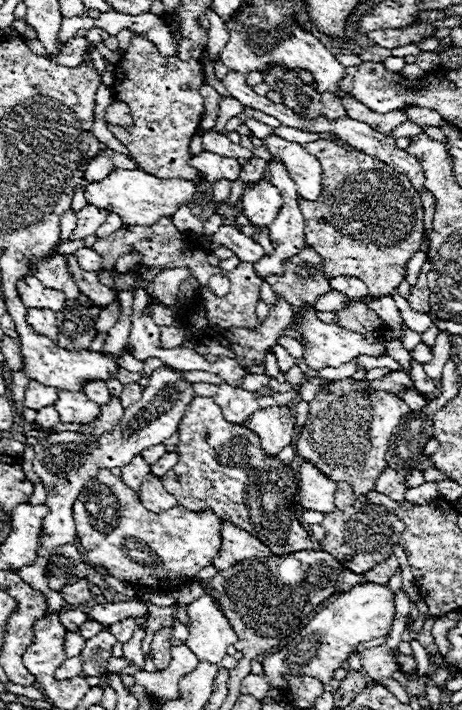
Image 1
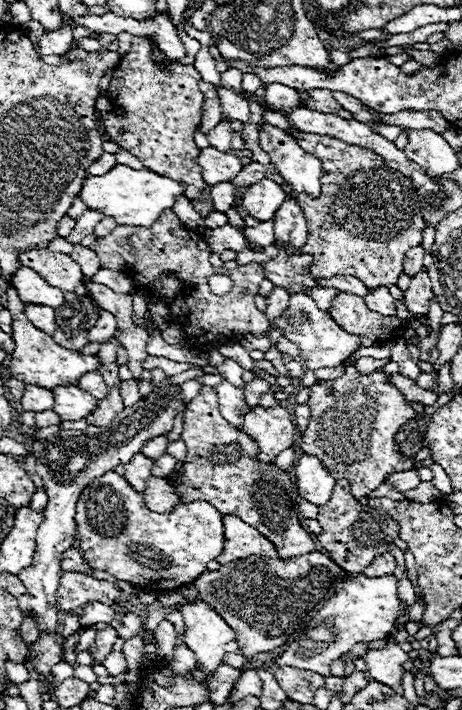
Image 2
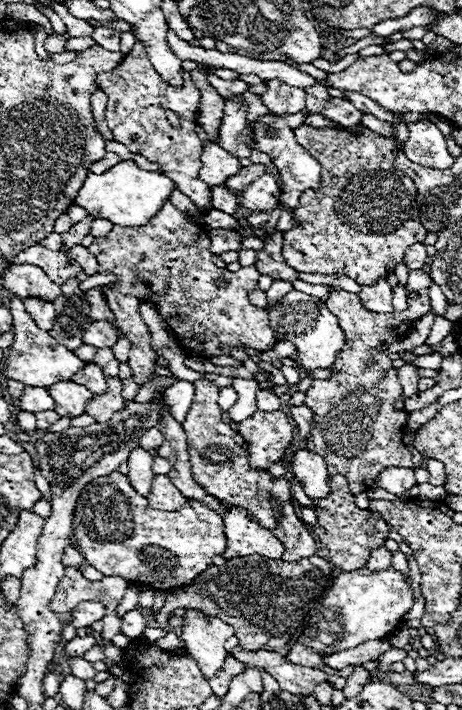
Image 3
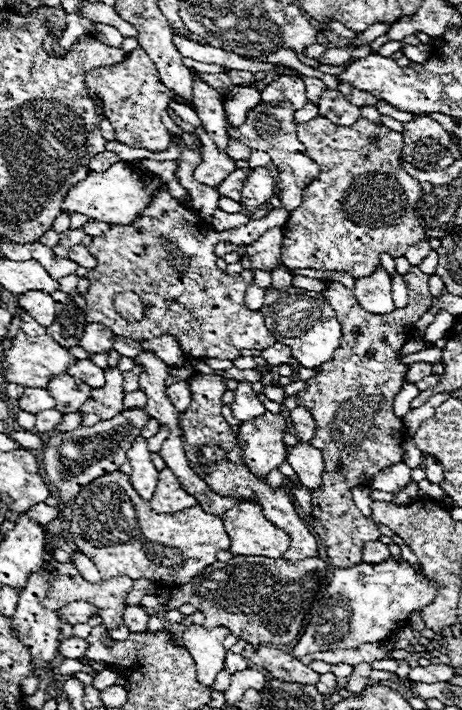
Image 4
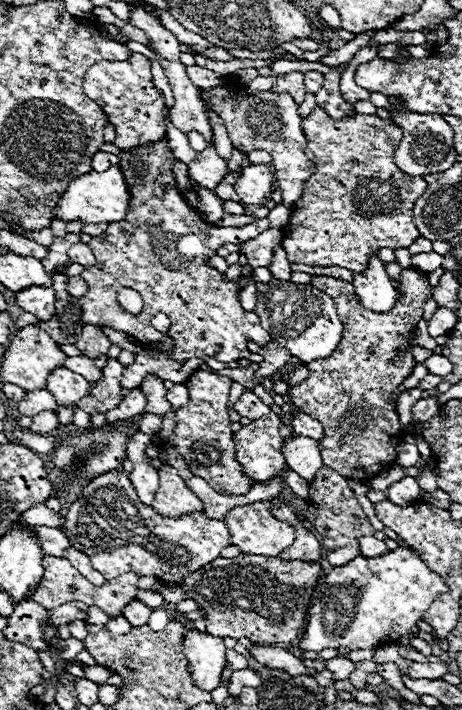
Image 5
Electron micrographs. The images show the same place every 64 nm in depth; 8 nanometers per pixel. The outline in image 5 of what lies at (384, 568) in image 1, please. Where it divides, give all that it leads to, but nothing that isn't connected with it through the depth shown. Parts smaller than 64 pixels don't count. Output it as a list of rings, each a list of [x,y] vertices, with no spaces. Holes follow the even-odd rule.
[[[362,536],[362,540],[360,540],[360,552],[362,552],[362,556],[366,556],[366,558],[376,558],[376,556],[386,554],[388,548],[386,548],[384,542],[376,540],[374,536]]]

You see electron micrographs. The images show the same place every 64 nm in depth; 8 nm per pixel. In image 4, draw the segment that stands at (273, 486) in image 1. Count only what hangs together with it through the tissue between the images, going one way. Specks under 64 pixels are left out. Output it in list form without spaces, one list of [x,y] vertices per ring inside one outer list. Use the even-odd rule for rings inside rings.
[[[196,374],[190,378],[190,390],[192,390],[192,404],[190,408],[180,416],[180,428],[186,438],[186,456],[190,460],[192,470],[220,496],[226,498],[244,498],[260,504],[262,514],[268,522],[282,528],[290,536],[290,546],[286,552],[288,560],[302,560],[310,556],[318,556],[318,542],[312,536],[312,532],[306,528],[306,524],[296,514],[296,508],[292,504],[292,498],[286,490],[286,486],[272,488],[266,484],[264,478],[252,474],[244,462],[242,462],[242,448],[236,440],[234,430],[226,420],[222,418],[222,394],[228,390],[222,376],[214,374]]]

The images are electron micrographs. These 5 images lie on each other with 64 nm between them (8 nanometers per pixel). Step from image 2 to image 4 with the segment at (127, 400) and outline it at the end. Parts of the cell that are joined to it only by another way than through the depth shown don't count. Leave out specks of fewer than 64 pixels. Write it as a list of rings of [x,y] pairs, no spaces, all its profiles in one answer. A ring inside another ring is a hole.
[[[134,368],[132,372],[126,372],[124,374],[124,392],[138,390],[138,376],[140,376],[140,370],[138,368]]]

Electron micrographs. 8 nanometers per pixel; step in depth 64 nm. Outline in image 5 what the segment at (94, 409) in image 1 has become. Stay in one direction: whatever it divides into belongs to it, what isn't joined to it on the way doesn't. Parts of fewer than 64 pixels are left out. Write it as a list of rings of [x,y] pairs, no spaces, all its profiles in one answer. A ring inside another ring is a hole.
[[[56,368],[46,382],[46,390],[52,392],[60,406],[76,406],[80,398],[90,394],[90,384],[68,368]]]

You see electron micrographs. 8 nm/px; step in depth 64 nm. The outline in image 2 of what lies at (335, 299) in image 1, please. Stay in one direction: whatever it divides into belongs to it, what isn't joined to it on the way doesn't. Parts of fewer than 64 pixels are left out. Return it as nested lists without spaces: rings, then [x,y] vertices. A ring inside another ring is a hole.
[[[318,288],[310,292],[310,298],[316,300],[316,306],[320,310],[330,310],[332,308],[332,300],[338,296],[338,290],[334,288]]]

